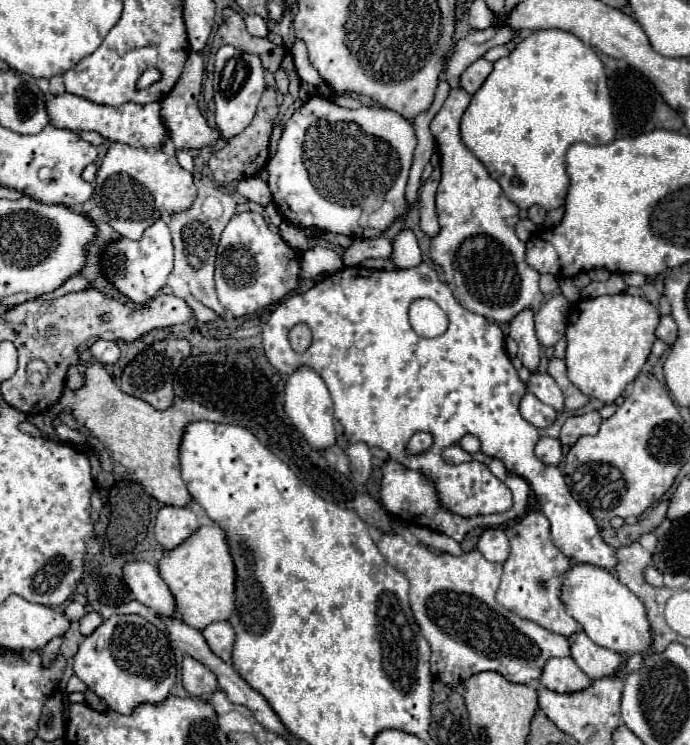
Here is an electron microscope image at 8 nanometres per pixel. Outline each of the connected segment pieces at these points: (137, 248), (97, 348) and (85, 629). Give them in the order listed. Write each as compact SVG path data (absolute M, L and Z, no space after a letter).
M155 221L145 229L143 237L133 241L127 237L119 237L111 241L101 255L101 271L105 279L127 299L137 305L149 303L159 289L163 289L169 273L173 271L173 243L171 233L165 221Z
M105 339L95 341L95 343L89 347L89 351L91 351L91 355L93 355L99 363L103 363L103 365L107 365L107 367L111 367L113 363L117 363L117 359L119 359L119 347L117 347L115 341L105 341Z
M91 611L91 613L87 613L87 615L81 619L81 633L91 635L91 633L101 625L101 623L103 623L101 615L95 613L95 611Z

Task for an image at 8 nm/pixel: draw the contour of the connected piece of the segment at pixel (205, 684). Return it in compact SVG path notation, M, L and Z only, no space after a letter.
M189 655L183 659L181 679L183 679L183 687L193 697L199 697L201 693L213 693L217 689L215 675L205 665L201 665Z

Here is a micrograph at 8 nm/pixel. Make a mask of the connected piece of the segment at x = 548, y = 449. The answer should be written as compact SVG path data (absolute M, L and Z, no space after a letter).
M541 437L539 443L535 445L535 455L547 465L559 465L563 459L563 449L561 449L559 439Z

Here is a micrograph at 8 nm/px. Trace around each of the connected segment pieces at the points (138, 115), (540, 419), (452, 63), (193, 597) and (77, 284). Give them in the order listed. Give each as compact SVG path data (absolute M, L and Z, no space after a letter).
M57 95L47 101L47 113L51 117L51 123L61 129L71 131L97 131L103 139L111 143L127 143L131 147L145 147L145 149L159 149L169 139L169 131L165 129L163 117L161 117L161 103L153 101L147 105L139 103L123 103L121 107L107 107L91 103L77 95Z
M525 393L521 397L521 403L519 403L519 411L521 415L535 427L549 427L555 417L557 417L557 411L545 403L541 403L537 397L533 397L531 393Z
M499 25L499 27L491 27L487 31L473 31L471 35L459 39L455 43L453 53L447 59L447 67L445 67L445 75L451 87L459 87L459 77L461 73L479 57L485 55L487 49L495 47L495 45L505 45L507 41L511 41L515 35L513 29L509 29L507 25Z
M199 527L177 549L165 551L157 567L175 597L175 607L179 615L189 627L205 629L209 623L227 621L231 617L235 609L235 569L221 527Z
M77 275L69 277L69 281L65 281L65 285L61 285L61 289L55 289L53 293L45 293L45 297L39 297L39 299L55 299L55 297L61 297L61 295L67 295L67 293L73 293L73 291L81 291L85 289L89 283Z

